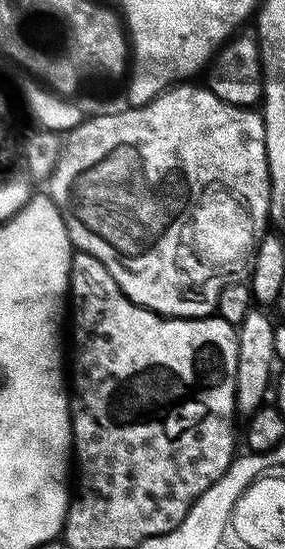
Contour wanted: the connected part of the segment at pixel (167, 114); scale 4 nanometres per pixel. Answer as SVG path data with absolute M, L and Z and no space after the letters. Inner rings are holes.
M181 82L176 86L166 88L160 96L138 108L128 108L122 112L107 114L106 116L89 117L85 123L85 128L76 130L71 139L68 140L68 147L61 149L57 169L53 171L52 176L47 181L47 187L49 187L47 195L53 201L53 205L60 210L63 222L69 231L69 241L72 242L74 249L77 252L91 254L91 258L99 258L99 262L103 262L103 266L107 266L111 278L115 278L115 282L121 287L123 294L127 294L127 298L131 298L131 302L166 318L205 318L216 309L219 294L223 294L225 287L234 283L240 277L237 275L244 268L246 271L247 261L251 254L256 253L259 243L259 231L257 232L256 226L253 225L253 216L249 213L248 204L257 204L257 208L262 214L269 211L269 163L265 149L265 121L260 111L253 111L257 110L252 107L239 108L236 104L223 102L223 98L219 98L214 92L210 92L208 87L196 88L193 82ZM129 142L135 142L133 172L139 174L133 182L131 180L127 182L133 186L125 186L125 196L91 198L91 214L89 212L81 214L77 208L77 206L81 206L81 200L77 200L77 192L67 190L67 186L71 184L71 180L75 176L79 176L87 170L99 168L103 162L107 162L111 158L111 150L129 148Z

